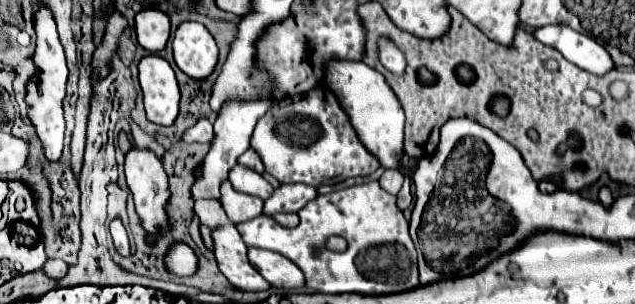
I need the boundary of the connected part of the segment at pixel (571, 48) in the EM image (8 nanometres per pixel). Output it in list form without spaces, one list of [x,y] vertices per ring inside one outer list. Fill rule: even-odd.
[[[542,26],[534,30],[534,36],[546,44],[556,48],[568,62],[580,66],[592,74],[606,74],[614,68],[610,54],[590,36],[572,30],[570,26]]]

